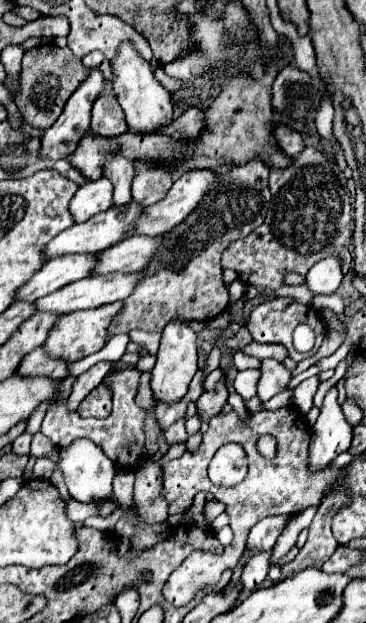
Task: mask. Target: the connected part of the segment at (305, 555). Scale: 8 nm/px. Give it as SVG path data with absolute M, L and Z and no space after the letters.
M335 489L335 493L329 493L329 497L325 497L319 505L315 519L309 525L309 539L301 547L299 555L291 563L281 567L281 579L287 579L307 567L321 569L321 565L339 545L331 533L331 519L341 507L347 507L347 495L343 489Z

